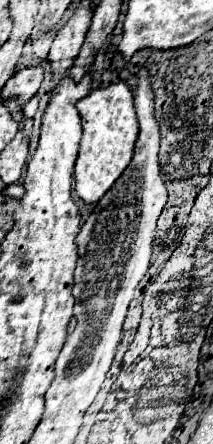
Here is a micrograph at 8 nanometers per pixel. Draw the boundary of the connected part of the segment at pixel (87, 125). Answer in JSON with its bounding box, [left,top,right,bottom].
[75,82,137,204]

